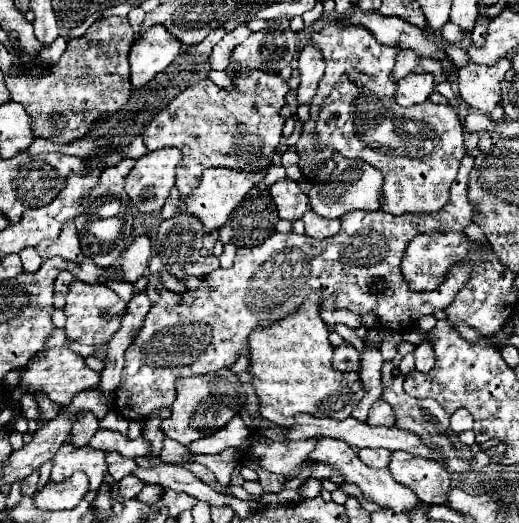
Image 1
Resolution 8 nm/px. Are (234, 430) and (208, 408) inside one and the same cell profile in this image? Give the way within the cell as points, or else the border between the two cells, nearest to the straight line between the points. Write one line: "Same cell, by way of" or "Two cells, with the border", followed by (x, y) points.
Two cells, with the border (186, 446), (208, 436), (208, 434), (220, 431), (237, 413)

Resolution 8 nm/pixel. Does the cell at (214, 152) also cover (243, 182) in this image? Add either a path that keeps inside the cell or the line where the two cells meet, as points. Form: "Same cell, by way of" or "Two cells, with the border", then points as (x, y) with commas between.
Two cells, with the border (182, 194), (186, 195), (194, 190), (198, 185), (198, 180), (201, 178), (201, 173), (213, 167), (224, 167), (246, 172), (266, 171)

